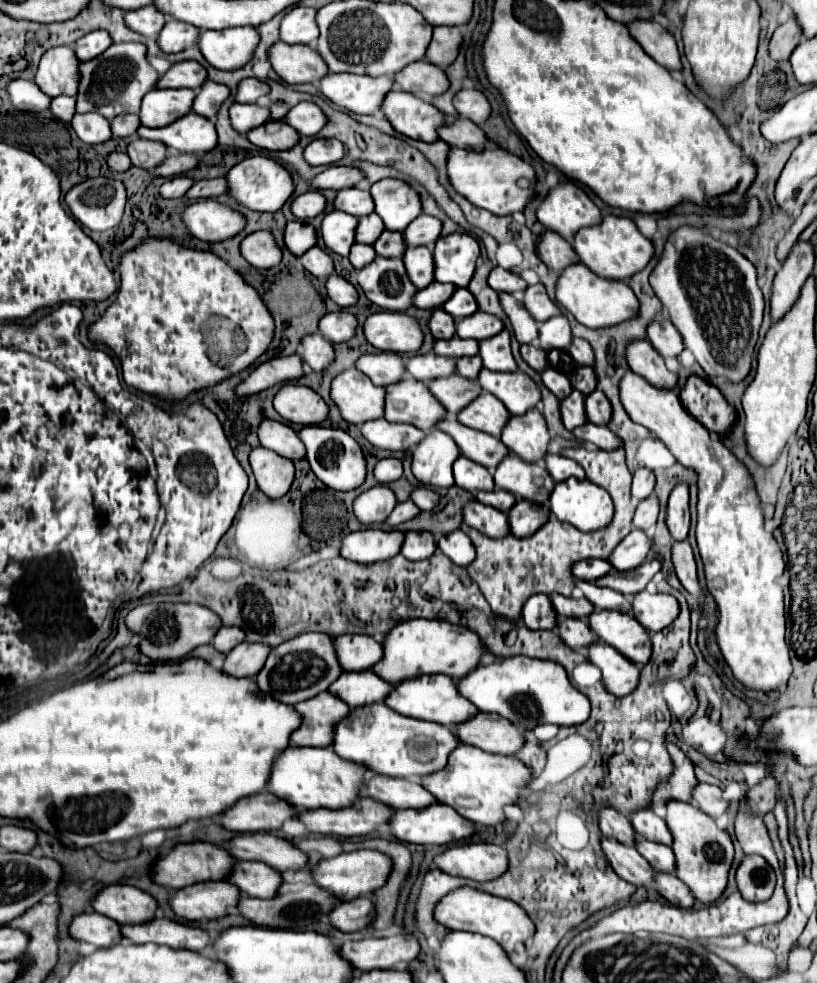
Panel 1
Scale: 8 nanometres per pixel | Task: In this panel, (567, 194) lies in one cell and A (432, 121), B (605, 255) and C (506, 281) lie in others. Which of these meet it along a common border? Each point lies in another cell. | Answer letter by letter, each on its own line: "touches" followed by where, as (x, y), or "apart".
A: apart
B: touches (587, 226)
C: apart

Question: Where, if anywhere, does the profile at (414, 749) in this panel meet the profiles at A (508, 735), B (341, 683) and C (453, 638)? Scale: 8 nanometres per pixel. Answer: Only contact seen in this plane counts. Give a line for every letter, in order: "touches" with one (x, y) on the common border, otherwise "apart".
A: touches (456, 736)
B: touches (368, 704)
C: apart

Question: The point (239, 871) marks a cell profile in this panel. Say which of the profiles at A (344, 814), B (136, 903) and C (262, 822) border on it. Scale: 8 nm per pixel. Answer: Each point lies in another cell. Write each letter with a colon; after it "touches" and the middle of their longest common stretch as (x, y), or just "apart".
A: apart
B: apart
C: apart

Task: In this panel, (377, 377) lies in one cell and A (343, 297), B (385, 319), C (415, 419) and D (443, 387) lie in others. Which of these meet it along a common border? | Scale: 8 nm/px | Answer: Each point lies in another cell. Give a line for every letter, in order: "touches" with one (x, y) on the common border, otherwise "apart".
A: apart
B: touches (390, 351)
C: touches (396, 382)
D: apart

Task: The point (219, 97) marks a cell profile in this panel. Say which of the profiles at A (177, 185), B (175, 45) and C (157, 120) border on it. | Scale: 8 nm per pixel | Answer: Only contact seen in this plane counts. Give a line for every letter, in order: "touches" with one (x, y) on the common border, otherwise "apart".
A: apart
B: apart
C: touches (193, 101)

